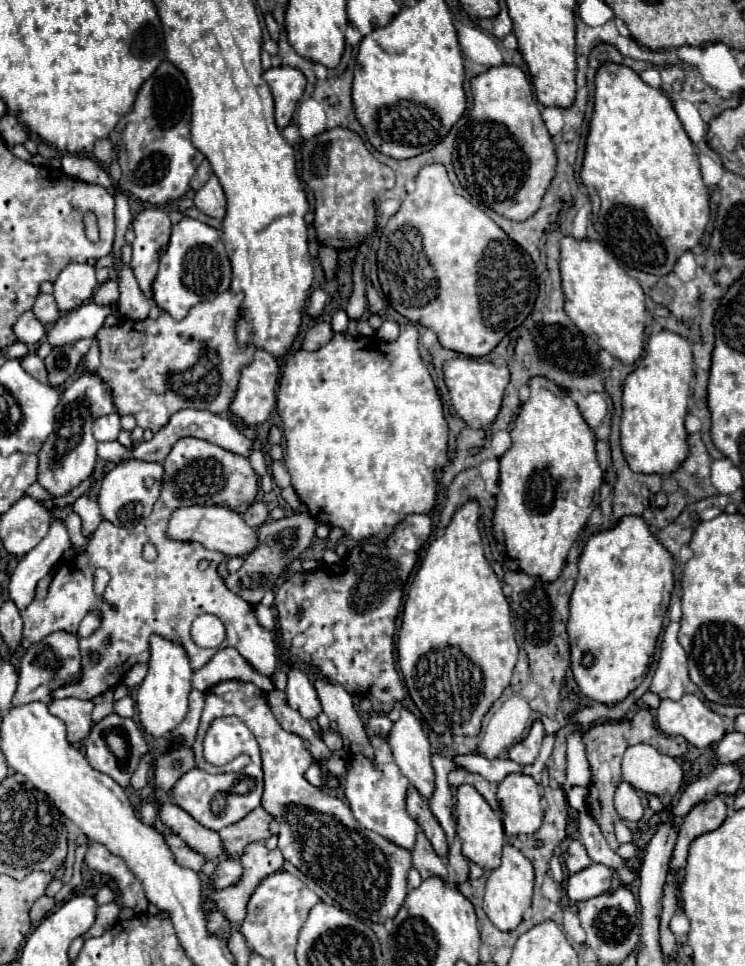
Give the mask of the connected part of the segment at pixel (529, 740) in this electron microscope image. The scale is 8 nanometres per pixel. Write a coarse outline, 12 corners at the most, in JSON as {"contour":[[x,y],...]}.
{"contour":[[536,720],[528,736],[508,750],[510,760],[534,764],[544,738],[544,726]]}

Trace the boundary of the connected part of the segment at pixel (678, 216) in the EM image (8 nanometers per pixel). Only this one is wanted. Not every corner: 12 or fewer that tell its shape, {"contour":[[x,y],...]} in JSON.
{"contour":[[596,70],[580,180],[622,264],[668,274],[710,220],[662,90]]}

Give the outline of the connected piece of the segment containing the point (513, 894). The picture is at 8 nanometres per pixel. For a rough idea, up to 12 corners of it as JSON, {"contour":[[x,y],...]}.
{"contour":[[506,844],[486,880],[484,912],[502,932],[530,908],[534,868]]}

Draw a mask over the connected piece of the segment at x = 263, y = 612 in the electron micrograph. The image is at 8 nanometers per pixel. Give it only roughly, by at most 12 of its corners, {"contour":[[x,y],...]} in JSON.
{"contour":[[256,604],[258,622],[264,628],[274,630],[276,614],[274,610]]}

